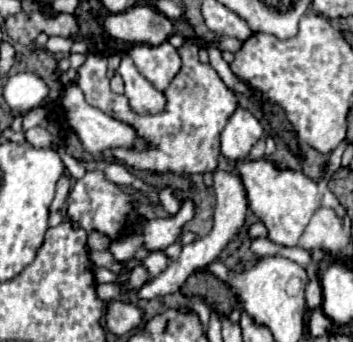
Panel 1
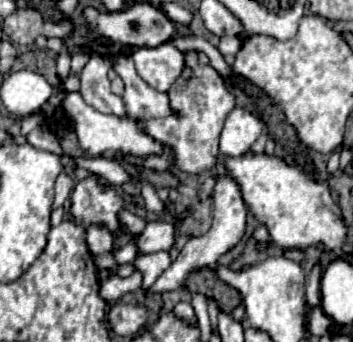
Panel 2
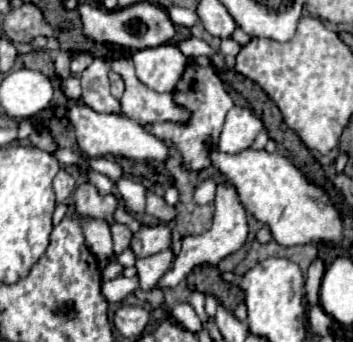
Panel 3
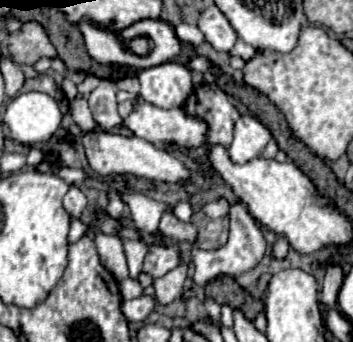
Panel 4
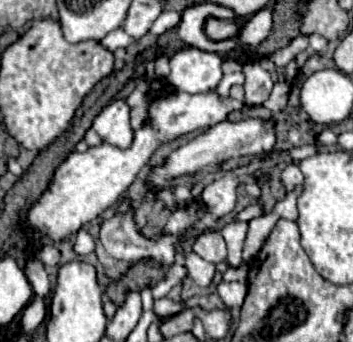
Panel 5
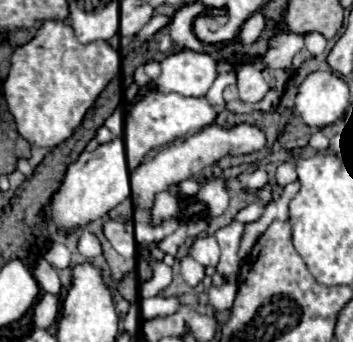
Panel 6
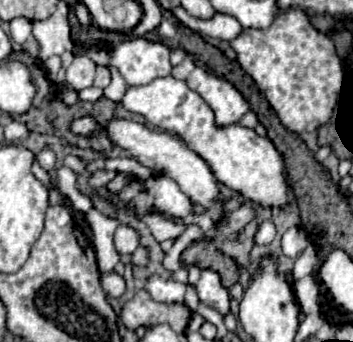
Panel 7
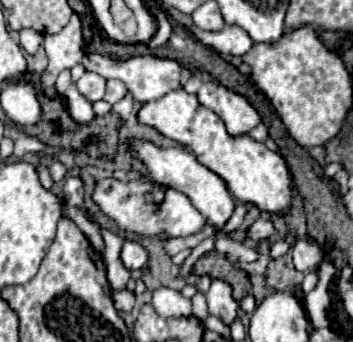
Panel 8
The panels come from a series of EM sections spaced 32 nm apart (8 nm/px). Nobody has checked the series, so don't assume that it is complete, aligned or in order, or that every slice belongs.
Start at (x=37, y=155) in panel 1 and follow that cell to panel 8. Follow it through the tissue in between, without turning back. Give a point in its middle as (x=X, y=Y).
(x=0, y=222)

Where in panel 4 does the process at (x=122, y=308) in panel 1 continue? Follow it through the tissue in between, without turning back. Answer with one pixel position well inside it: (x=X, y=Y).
(x=154, y=340)

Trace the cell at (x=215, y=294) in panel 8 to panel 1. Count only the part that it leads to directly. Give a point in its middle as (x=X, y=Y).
(x=232, y=332)

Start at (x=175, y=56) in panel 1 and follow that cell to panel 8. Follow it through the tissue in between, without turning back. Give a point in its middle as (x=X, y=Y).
(x=147, y=78)

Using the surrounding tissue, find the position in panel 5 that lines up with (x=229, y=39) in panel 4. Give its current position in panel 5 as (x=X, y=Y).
(x=127, y=26)

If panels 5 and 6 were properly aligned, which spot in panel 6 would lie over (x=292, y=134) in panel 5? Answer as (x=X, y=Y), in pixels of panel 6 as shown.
(x=284, y=135)

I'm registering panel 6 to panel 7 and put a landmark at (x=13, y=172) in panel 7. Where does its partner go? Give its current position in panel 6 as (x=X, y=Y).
(x=320, y=186)

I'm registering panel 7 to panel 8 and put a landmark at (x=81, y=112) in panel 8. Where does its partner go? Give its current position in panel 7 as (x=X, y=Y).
(x=70, y=99)

